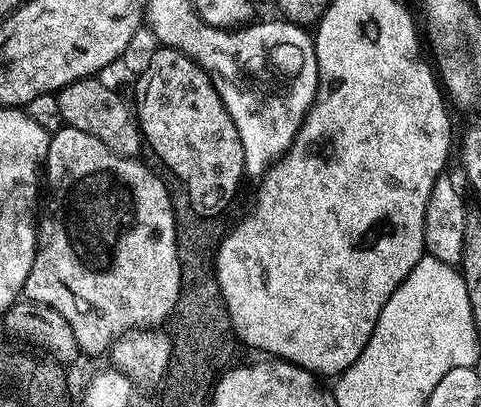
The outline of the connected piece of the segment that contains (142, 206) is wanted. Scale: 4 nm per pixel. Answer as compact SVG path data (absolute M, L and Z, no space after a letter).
M52 133L50 135L51 143L47 149L47 156L45 159L45 202L47 198L47 207L42 207L41 217L37 222L37 241L35 243L35 255L33 256L33 268L29 268L29 276L25 280L23 285L23 294L26 295L33 303L39 303L41 305L47 305L49 308L55 309L69 322L70 328L73 330L73 336L76 338L76 344L78 349L82 351L83 354L95 354L94 356L102 356L108 353L111 348L111 344L120 335L126 333L132 327L142 327L151 328L156 324L154 322L163 322L168 317L172 317L175 305L177 304L177 296L179 295L179 261L177 260L177 236L175 235L175 208L171 204L171 191L169 189L168 183L162 182L145 163L139 162L138 157L123 157L112 152L101 140L97 139L96 136L89 136L88 138L59 138L56 134Z

